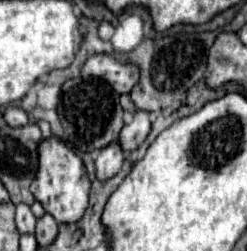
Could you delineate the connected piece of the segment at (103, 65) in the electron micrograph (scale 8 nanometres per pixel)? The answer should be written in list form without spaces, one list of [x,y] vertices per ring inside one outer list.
[[[94,54],[86,60],[82,74],[106,80],[118,94],[130,92],[138,82],[138,66],[118,62],[110,54]]]

